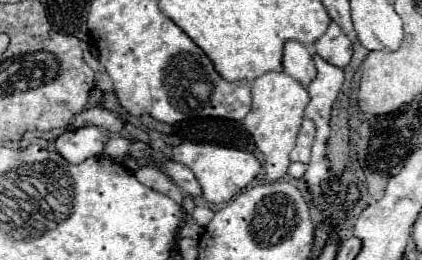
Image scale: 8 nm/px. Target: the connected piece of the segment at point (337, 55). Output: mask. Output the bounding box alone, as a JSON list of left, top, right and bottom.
[315,23,353,69]

